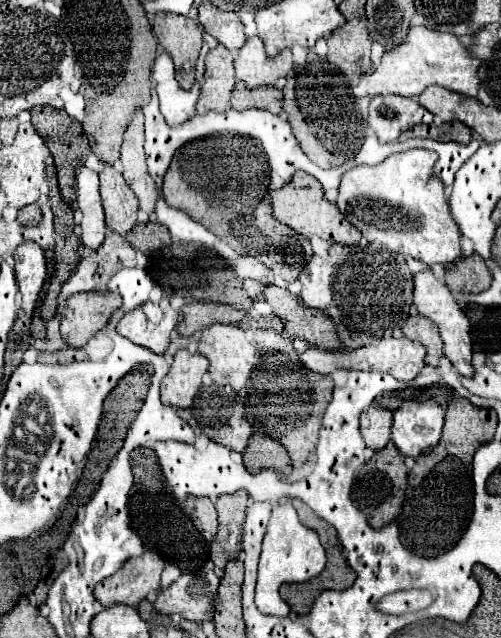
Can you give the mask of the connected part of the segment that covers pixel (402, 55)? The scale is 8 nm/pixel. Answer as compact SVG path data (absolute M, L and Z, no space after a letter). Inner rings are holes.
M410 26L406 40L398 44L394 50L384 52L380 66L376 66L376 70L370 76L362 74L358 86L360 86L360 92L364 94L368 92L376 96L390 94L390 86L400 96L420 96L424 88L438 84L442 88L448 88L464 96L476 96L478 82L480 82L476 76L478 66L480 66L480 60L472 58L466 46L462 46L454 34L436 32L426 26ZM408 38L412 38L412 56L408 56Z

